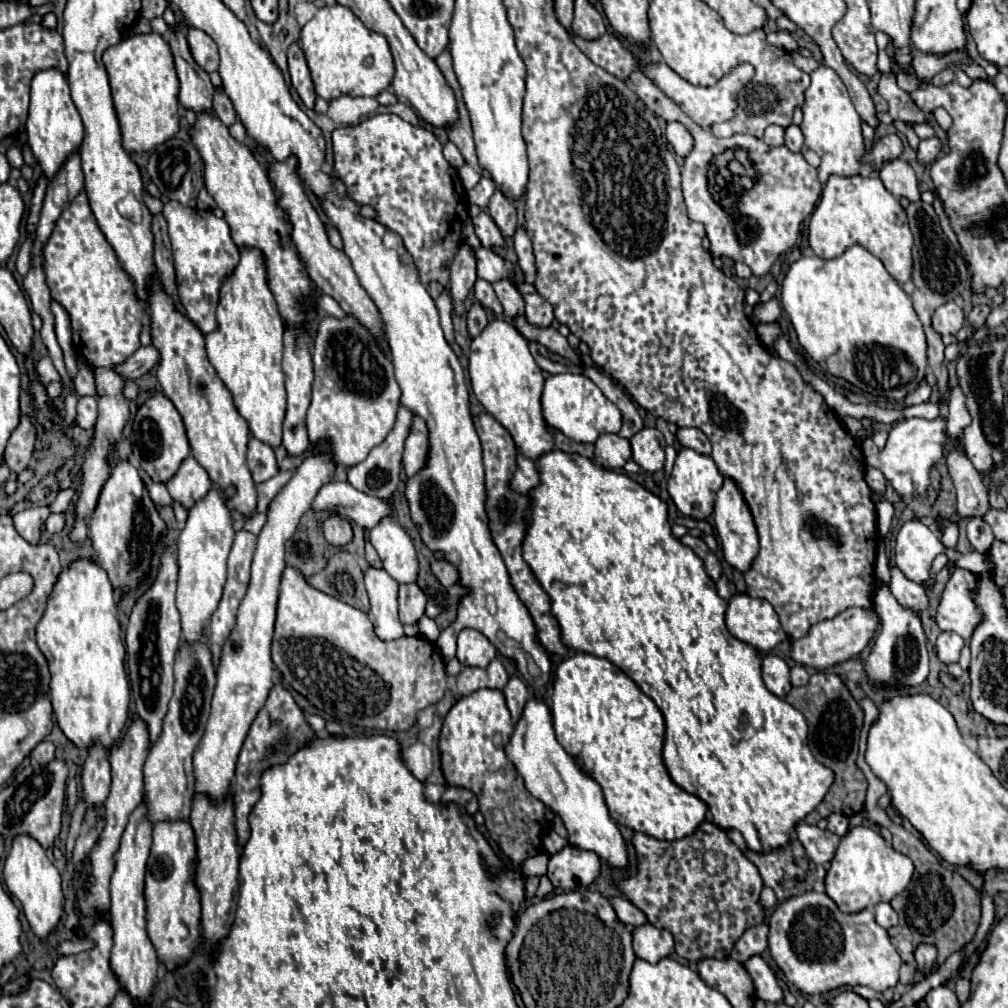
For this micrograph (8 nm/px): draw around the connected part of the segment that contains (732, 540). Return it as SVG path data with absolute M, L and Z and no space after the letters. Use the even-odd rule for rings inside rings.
M724 478L720 490L716 492L714 502L714 527L720 542L722 542L722 552L724 558L730 566L734 566L736 570L744 572L748 570L748 566L752 564L752 558L756 558L756 550L758 550L758 534L756 534L756 526L754 526L754 518L752 512L740 492L740 488L736 486L736 482L732 478Z

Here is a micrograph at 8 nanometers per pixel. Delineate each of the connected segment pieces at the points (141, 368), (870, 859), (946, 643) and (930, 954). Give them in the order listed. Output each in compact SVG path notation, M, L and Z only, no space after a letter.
M142 346L130 358L126 358L122 364L118 364L114 370L124 378L136 380L142 374L146 374L158 362L158 358L160 358L160 354L154 346Z
M856 826L842 838L830 862L830 868L826 872L826 894L838 904L838 908L844 914L854 914L864 908L874 908L878 902L890 902L896 894L902 894L912 880L912 872L914 872L914 866L908 856L896 852L876 830L868 826Z
M940 632L938 640L936 640L936 650L938 650L940 662L944 662L944 664L958 662L962 648L964 648L964 640L958 634Z
M918 944L916 950L914 950L914 956L916 956L916 966L922 974L930 972L930 968L934 966L936 962L936 956L938 956L938 950L936 946L932 944Z

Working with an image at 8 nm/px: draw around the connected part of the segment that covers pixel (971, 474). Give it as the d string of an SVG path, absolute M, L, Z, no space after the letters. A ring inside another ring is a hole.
M948 440L946 448L948 448L948 470L958 494L958 514L964 518L984 516L990 510L990 504L986 486L982 484L982 476L976 472L966 454L962 450L954 450Z

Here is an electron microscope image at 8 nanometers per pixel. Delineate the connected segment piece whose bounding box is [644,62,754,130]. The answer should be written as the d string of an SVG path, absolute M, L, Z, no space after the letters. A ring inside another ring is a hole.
M652 64L644 68L644 74L648 78L652 78L652 82L656 82L656 86L660 86L660 90L664 90L664 94L668 94L668 98L672 98L682 110L684 114L688 114L698 126L702 126L704 130L708 130L712 124L716 122L728 122L734 118L736 108L738 108L738 94L742 92L742 88L752 80L754 76L754 68L750 64L738 64L734 66L728 74L724 74L714 86L704 88L704 86L692 86L690 82L686 82L684 78L680 78L670 66L666 64Z

